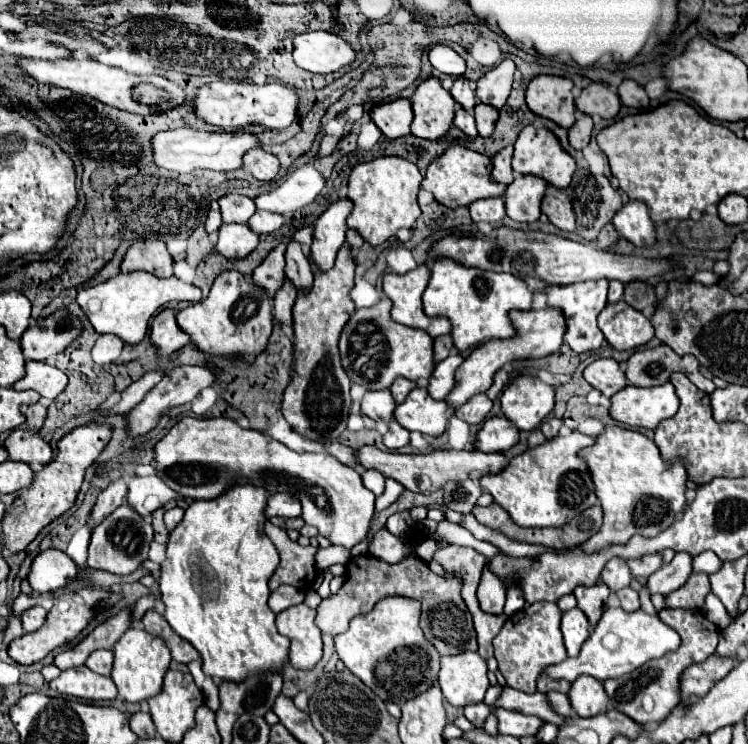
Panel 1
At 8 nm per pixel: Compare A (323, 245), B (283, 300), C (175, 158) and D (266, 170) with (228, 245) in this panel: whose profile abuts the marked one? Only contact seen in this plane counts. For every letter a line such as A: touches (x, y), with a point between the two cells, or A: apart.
A: apart
B: apart
C: apart
D: apart

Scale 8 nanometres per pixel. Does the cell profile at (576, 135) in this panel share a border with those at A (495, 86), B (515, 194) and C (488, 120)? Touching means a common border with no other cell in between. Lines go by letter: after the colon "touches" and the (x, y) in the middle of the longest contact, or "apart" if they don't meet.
A: apart
B: apart
C: apart

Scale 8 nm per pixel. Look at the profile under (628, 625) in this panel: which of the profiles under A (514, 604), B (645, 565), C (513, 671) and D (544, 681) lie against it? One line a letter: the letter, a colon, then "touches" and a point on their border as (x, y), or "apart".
A: apart
B: apart
C: touches (554, 664)
D: touches (557, 678)

